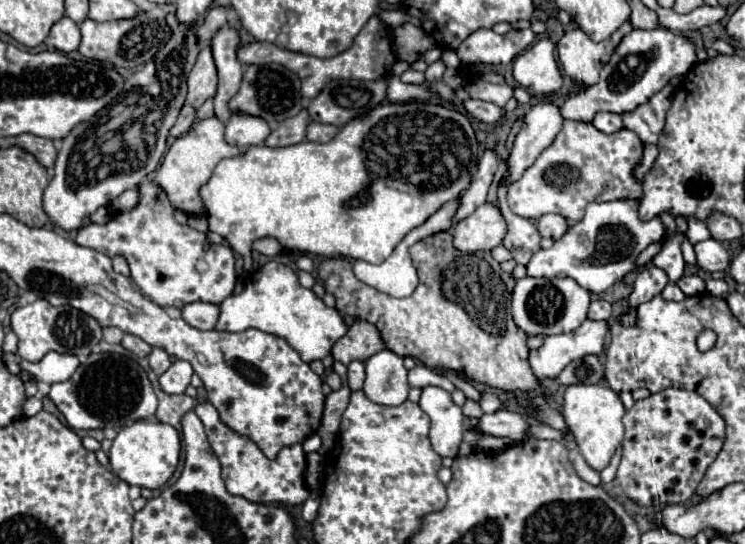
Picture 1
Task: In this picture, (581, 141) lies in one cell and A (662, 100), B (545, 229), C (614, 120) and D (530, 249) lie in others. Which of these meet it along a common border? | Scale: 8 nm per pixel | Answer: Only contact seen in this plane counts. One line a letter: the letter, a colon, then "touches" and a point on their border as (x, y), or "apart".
A: touches (635, 133)
B: touches (556, 214)
C: touches (602, 131)
D: touches (514, 212)

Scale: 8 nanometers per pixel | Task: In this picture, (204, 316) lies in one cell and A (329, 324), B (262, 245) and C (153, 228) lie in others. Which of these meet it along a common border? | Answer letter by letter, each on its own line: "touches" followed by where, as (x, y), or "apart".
A: touches (218, 317)
B: apart
C: touches (201, 300)

